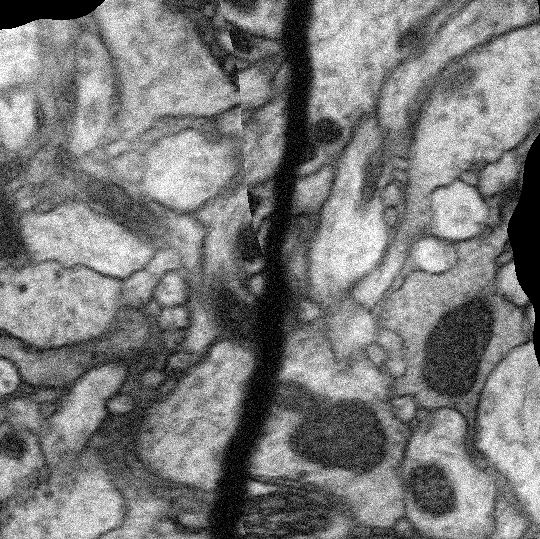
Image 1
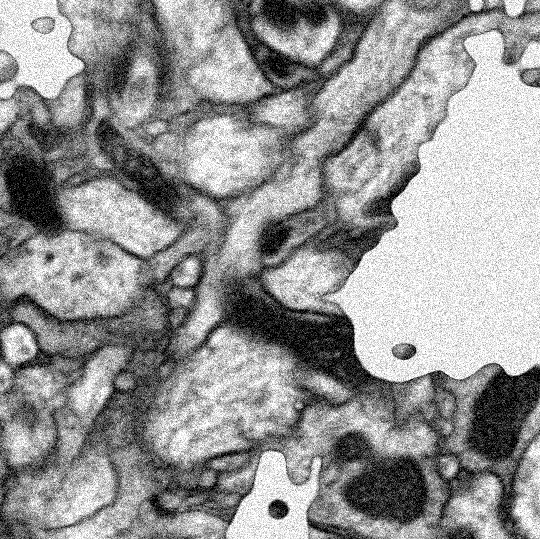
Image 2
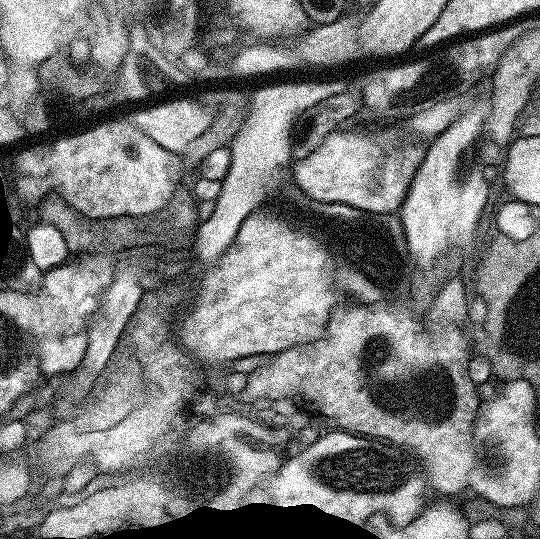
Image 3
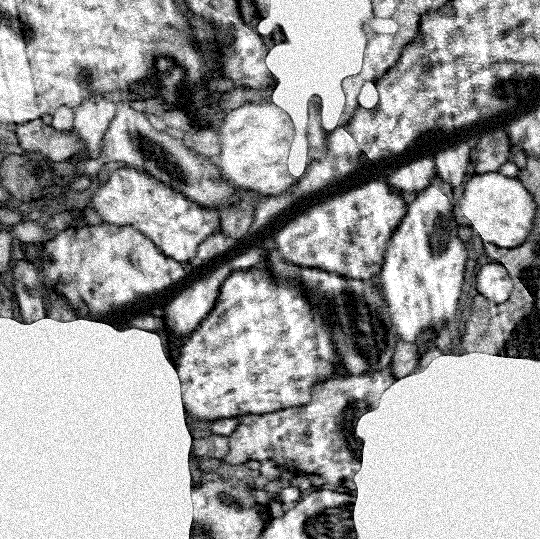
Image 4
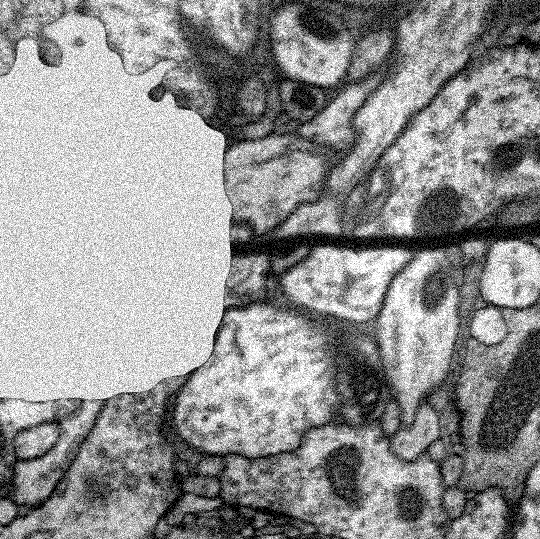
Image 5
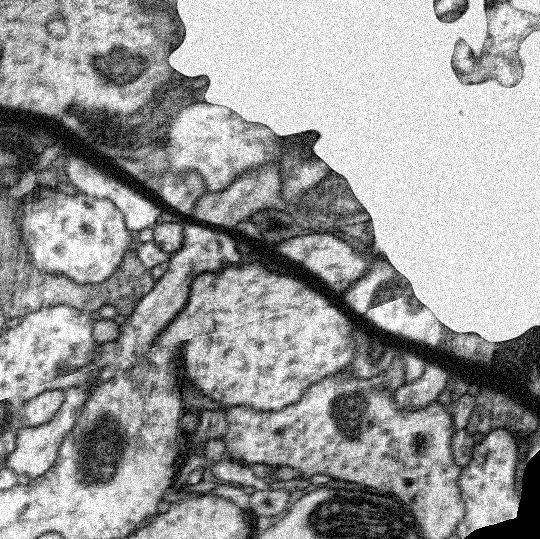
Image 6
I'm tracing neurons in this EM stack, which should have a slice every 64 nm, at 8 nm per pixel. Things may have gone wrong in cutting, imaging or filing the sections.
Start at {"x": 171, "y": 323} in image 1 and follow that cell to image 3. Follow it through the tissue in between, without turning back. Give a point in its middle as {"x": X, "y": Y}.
{"x": 205, "y": 189}

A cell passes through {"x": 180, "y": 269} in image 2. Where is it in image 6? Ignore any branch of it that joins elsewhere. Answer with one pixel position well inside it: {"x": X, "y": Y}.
{"x": 169, "y": 237}

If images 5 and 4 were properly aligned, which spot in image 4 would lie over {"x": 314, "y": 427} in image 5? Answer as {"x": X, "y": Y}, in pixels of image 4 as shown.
{"x": 323, "y": 383}

